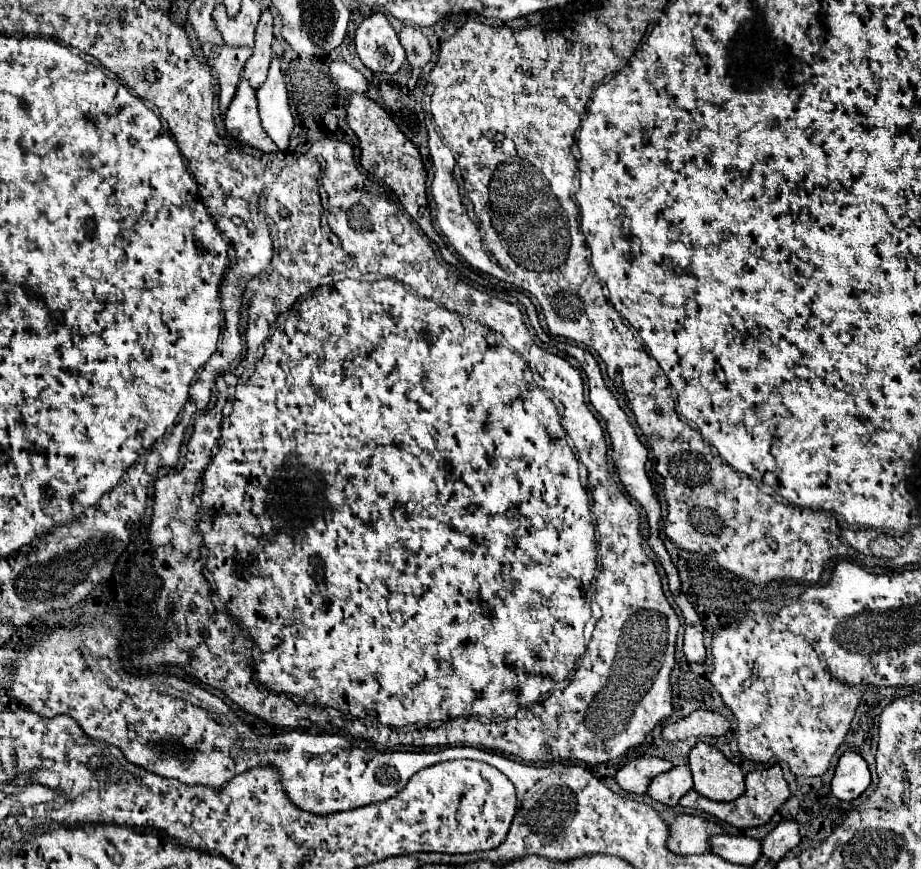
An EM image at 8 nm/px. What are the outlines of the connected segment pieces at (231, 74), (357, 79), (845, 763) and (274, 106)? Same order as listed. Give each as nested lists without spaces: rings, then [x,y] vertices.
[[[221,46],[221,48],[211,50],[207,64],[217,72],[221,114],[227,112],[227,108],[235,96],[243,66],[245,66],[247,58],[251,56],[251,52],[253,50],[249,50],[249,48],[229,48],[229,46]]]
[[[331,62],[331,78],[349,92],[367,92],[367,80],[361,72],[351,68],[347,62]]]
[[[845,752],[839,758],[831,790],[839,800],[855,800],[871,784],[867,762],[857,752]]]
[[[273,58],[271,62],[265,84],[257,90],[257,102],[259,102],[259,118],[265,132],[279,146],[281,152],[287,152],[289,136],[295,122],[289,108],[289,96],[277,58]]]

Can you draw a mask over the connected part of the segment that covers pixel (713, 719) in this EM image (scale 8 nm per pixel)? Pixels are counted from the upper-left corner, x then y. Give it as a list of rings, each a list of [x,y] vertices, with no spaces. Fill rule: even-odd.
[[[697,710],[693,714],[689,714],[687,718],[679,720],[679,722],[669,722],[663,726],[661,736],[667,742],[675,742],[675,740],[685,740],[691,736],[723,736],[729,730],[729,722],[717,714],[717,712],[709,712],[709,710]]]

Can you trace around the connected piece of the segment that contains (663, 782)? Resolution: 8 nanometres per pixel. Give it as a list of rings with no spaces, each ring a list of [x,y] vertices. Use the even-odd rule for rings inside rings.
[[[675,766],[673,770],[659,774],[651,782],[647,794],[655,802],[661,802],[667,806],[677,806],[679,798],[685,796],[691,788],[693,788],[693,778],[691,778],[689,766]]]

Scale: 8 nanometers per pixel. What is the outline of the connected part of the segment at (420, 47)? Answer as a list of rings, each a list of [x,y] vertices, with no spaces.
[[[405,26],[399,32],[399,40],[407,52],[407,62],[411,66],[425,66],[431,60],[431,46],[421,30],[413,26]]]

